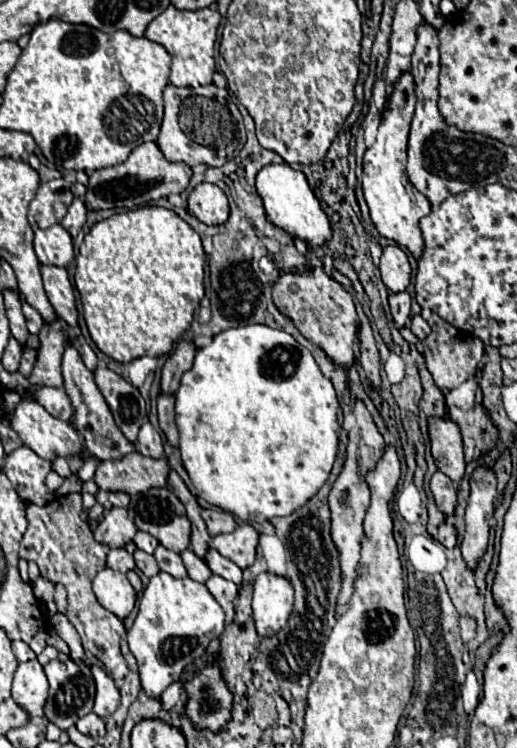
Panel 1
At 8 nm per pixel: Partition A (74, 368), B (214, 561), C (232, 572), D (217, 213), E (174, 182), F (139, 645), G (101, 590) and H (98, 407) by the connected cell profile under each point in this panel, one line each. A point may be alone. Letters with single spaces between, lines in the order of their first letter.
A H
B C
D
E
F
G

